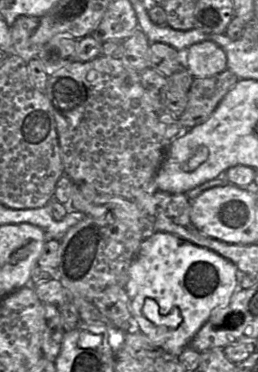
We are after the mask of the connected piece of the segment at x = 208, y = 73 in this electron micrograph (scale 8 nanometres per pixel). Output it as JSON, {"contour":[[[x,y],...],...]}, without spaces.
{"contour":[[[201,41],[184,52],[184,66],[193,77],[211,77],[227,69],[226,54],[215,42]]]}

